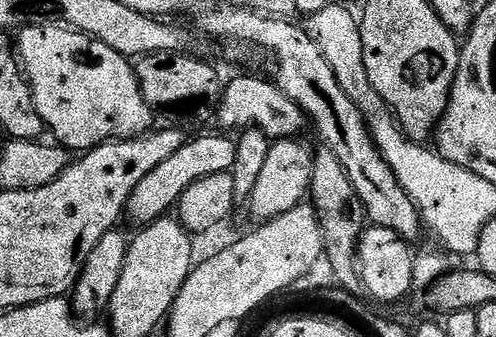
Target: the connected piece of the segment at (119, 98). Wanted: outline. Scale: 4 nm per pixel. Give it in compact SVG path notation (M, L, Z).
M57 24L27 26L17 35L16 53L30 85L32 100L40 112L43 127L55 134L57 141L67 151L85 152L101 146L103 142L113 142L123 138L140 138L151 129L152 111L144 100L138 76L131 59L120 52L100 44L100 40L89 38L78 30L71 30Z

